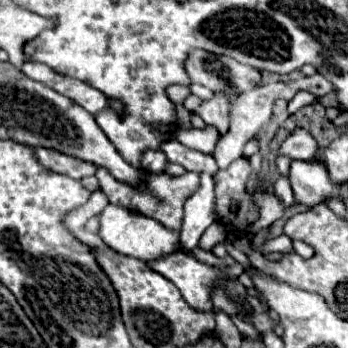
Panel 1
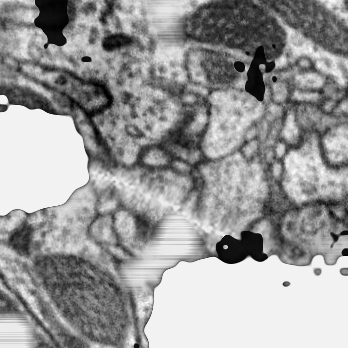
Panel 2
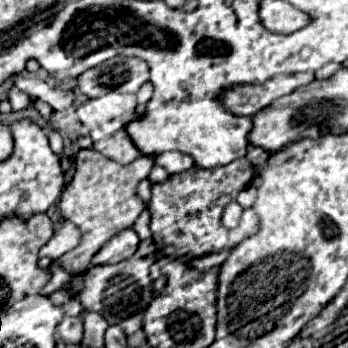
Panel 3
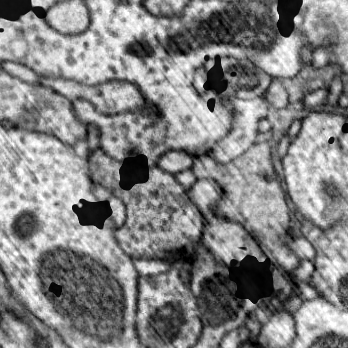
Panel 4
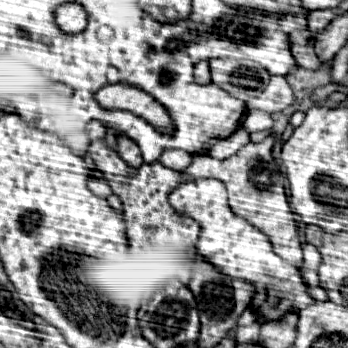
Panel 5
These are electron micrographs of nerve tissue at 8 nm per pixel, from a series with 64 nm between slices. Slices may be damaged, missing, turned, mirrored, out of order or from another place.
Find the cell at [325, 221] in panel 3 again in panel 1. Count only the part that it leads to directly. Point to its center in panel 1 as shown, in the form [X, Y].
[59, 282]

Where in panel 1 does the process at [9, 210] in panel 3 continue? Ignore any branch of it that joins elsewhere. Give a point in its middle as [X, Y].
[312, 186]

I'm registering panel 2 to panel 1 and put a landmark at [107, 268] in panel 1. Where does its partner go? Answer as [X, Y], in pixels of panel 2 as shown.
[115, 273]

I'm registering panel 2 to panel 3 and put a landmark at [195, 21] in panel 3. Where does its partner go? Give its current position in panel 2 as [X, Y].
[144, 16]

